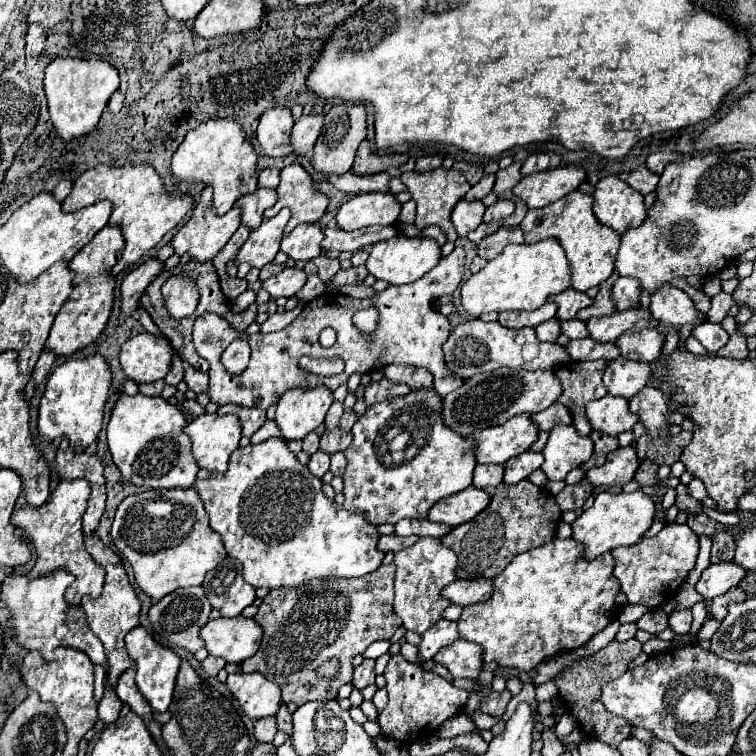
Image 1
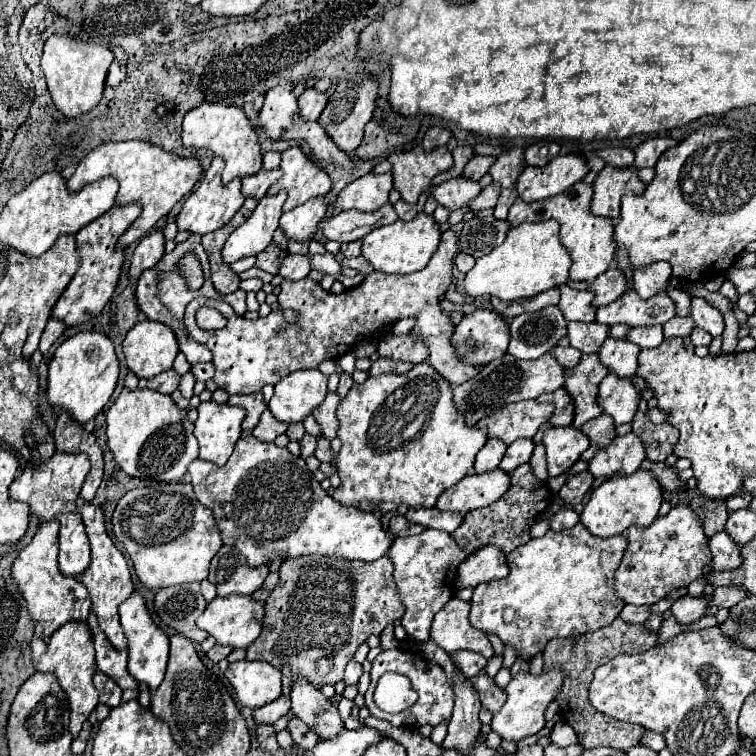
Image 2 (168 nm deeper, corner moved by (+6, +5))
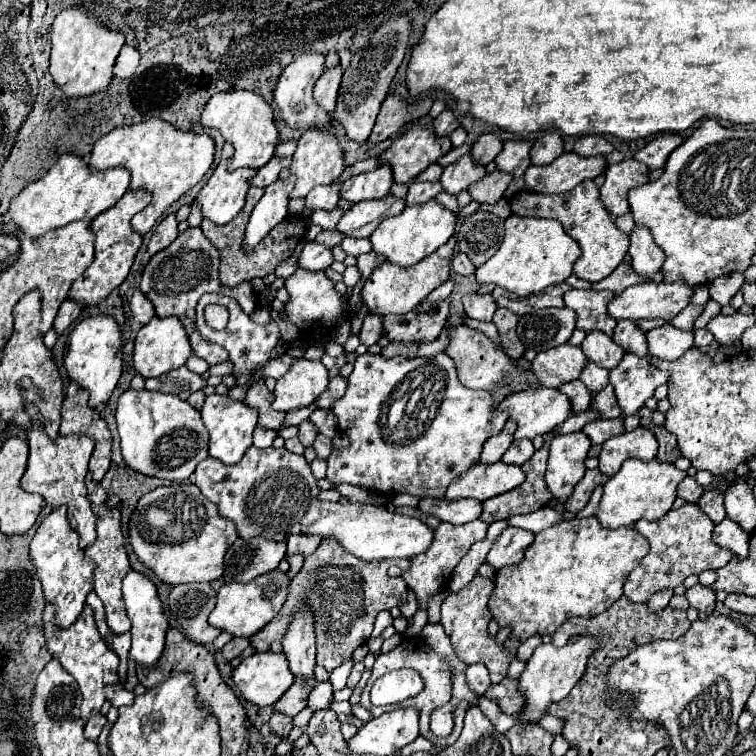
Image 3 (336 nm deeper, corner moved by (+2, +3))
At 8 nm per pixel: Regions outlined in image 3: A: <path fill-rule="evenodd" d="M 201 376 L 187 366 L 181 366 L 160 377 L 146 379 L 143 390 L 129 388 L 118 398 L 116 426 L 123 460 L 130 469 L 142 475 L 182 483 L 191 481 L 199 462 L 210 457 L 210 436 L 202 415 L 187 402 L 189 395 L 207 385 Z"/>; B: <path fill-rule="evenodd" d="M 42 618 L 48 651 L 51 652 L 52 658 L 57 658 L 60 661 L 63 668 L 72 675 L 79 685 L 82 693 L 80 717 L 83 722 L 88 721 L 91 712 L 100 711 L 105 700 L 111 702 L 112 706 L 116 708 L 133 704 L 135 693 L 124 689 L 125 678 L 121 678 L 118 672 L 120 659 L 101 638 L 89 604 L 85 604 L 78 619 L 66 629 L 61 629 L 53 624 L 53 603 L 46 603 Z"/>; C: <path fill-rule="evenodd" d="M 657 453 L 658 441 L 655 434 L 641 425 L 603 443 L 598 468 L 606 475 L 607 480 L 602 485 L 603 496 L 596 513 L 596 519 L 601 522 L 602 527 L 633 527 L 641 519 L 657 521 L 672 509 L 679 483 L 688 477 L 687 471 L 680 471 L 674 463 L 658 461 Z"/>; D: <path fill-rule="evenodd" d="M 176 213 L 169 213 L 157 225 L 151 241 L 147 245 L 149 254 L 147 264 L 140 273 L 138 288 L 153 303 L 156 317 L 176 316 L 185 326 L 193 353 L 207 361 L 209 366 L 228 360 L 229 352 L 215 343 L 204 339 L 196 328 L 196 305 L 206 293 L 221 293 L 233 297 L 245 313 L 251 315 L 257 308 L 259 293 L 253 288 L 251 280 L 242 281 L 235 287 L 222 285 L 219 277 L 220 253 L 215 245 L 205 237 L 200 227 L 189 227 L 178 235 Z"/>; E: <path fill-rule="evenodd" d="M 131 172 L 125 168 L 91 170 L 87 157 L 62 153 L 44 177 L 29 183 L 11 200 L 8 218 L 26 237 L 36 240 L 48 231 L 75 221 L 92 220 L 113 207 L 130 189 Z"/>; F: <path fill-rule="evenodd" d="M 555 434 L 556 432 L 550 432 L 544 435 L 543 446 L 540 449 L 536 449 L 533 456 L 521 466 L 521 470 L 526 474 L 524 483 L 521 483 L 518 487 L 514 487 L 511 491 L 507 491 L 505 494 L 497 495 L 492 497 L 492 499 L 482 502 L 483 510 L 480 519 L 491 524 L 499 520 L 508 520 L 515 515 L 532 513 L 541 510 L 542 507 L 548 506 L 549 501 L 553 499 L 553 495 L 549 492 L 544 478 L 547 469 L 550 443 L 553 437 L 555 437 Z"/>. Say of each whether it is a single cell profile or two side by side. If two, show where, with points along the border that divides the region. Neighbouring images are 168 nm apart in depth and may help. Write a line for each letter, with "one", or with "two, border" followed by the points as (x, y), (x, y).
A: two, border (144, 388), (176, 394), (186, 400)
B: two, border (122, 684), (108, 684), (103, 689), (106, 699)
C: two, border (655, 458), (627, 458), (616, 473), (607, 479)
D: two, border (178, 236), (168, 245), (149, 256)
E: one
F: one

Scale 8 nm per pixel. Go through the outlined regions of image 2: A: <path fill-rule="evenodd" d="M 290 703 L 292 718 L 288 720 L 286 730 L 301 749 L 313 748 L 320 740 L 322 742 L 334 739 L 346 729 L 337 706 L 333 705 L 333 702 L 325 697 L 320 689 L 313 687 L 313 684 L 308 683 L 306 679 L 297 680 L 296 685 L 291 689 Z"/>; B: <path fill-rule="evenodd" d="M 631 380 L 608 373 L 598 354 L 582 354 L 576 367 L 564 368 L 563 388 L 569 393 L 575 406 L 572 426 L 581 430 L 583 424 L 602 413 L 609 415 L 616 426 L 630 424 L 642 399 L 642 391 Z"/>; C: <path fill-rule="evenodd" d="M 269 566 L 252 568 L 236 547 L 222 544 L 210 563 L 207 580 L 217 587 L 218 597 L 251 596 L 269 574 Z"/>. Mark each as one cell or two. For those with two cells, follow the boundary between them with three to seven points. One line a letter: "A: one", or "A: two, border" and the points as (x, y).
A: two, border (292, 716), (294, 715), (298, 718), (320, 739)
B: two, border (608, 373), (600, 381), (595, 399), (602, 412)
C: one

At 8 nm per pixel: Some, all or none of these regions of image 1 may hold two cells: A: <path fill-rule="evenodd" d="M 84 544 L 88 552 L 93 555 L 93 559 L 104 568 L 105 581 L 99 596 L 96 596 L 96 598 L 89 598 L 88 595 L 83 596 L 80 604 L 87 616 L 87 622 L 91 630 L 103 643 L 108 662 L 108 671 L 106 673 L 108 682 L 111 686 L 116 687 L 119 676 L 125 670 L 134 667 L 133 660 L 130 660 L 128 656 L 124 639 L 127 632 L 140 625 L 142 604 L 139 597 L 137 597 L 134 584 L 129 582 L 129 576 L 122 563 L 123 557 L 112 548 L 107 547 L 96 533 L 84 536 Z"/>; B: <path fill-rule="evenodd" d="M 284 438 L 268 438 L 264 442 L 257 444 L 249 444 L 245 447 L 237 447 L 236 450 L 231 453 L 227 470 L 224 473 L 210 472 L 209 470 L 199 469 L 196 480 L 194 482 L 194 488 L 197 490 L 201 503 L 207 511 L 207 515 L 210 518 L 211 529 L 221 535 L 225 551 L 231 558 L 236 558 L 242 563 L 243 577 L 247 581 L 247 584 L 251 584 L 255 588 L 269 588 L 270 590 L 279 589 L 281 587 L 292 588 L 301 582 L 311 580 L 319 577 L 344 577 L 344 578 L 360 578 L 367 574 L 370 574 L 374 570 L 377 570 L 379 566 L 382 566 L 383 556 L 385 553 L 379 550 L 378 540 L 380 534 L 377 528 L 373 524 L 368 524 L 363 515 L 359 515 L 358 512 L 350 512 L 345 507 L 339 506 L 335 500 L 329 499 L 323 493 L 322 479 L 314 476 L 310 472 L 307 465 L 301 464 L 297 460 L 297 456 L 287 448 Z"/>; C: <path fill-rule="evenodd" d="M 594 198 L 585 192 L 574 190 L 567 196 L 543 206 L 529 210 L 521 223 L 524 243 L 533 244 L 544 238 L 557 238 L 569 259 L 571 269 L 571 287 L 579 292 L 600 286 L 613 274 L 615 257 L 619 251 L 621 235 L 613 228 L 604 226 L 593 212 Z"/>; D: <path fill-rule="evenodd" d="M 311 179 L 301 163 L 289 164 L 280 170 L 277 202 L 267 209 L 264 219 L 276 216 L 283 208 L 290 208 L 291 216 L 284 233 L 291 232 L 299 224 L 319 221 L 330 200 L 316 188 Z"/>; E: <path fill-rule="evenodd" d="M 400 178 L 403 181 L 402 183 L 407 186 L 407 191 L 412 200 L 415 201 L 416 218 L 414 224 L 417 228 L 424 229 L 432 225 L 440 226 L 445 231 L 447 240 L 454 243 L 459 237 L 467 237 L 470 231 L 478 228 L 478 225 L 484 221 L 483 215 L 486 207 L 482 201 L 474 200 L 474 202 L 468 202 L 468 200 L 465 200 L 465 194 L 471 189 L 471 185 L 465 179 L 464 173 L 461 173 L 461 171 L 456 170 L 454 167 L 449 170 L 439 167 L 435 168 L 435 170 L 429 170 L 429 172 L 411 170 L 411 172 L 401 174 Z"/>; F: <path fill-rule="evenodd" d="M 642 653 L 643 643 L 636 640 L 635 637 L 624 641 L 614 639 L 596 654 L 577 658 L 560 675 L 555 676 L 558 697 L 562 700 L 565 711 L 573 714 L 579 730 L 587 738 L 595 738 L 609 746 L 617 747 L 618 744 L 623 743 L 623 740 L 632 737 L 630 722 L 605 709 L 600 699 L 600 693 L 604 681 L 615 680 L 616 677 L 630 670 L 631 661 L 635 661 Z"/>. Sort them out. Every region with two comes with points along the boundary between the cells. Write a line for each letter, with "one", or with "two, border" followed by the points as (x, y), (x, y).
A: one
B: one
C: one
D: one
E: two, border (463, 198), (450, 212), (450, 220), (456, 233), (460, 236)
F: one

